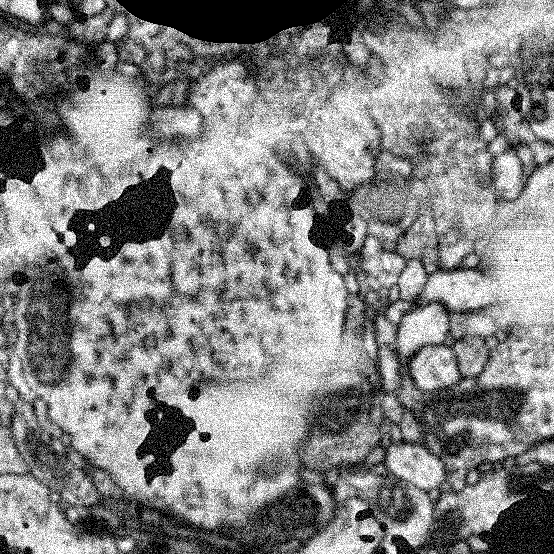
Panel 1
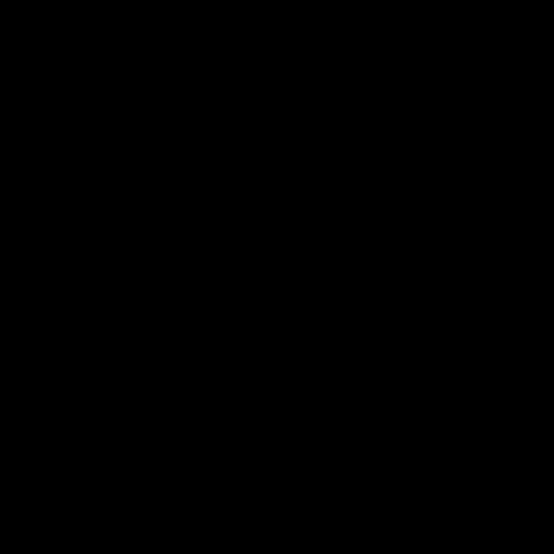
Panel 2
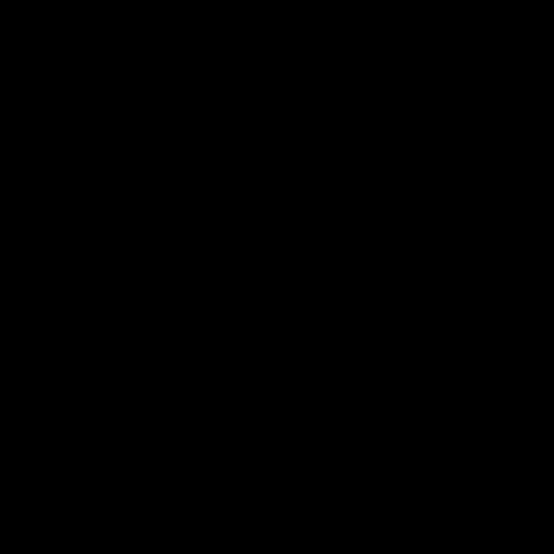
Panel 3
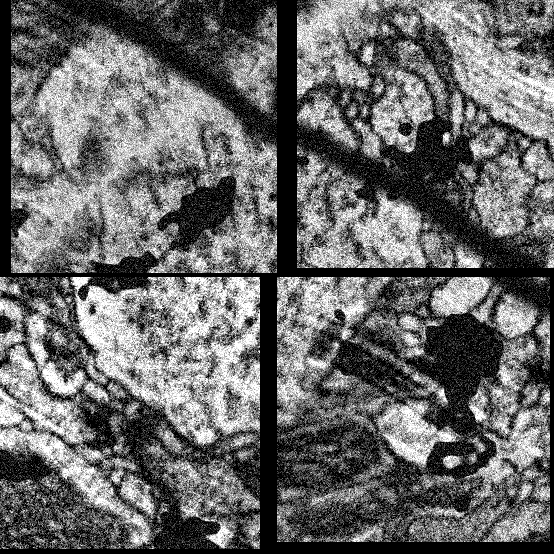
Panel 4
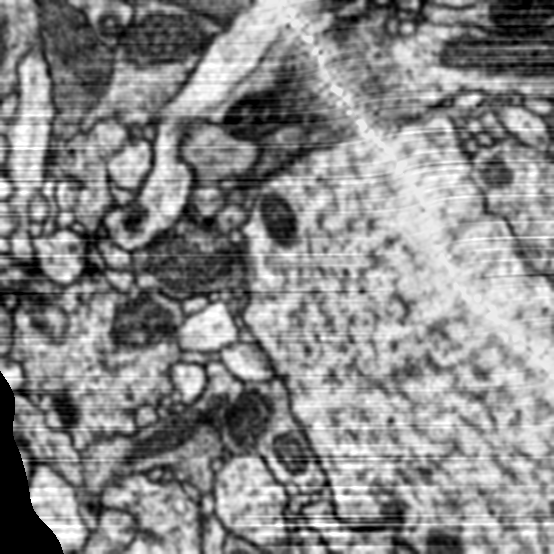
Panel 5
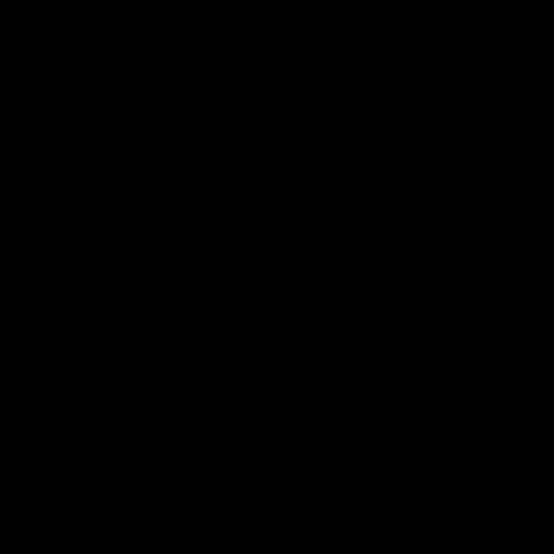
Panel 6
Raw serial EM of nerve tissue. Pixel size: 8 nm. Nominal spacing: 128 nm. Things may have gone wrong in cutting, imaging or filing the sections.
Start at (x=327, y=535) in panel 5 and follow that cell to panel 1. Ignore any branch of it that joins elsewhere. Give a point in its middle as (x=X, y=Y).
(x=230, y=99)

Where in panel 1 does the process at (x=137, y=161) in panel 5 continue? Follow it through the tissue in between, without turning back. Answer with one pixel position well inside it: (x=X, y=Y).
(x=413, y=463)

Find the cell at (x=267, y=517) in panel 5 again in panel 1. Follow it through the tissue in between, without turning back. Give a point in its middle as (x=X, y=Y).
(x=351, y=140)

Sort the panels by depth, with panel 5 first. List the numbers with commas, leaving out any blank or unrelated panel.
5, 4, 1

